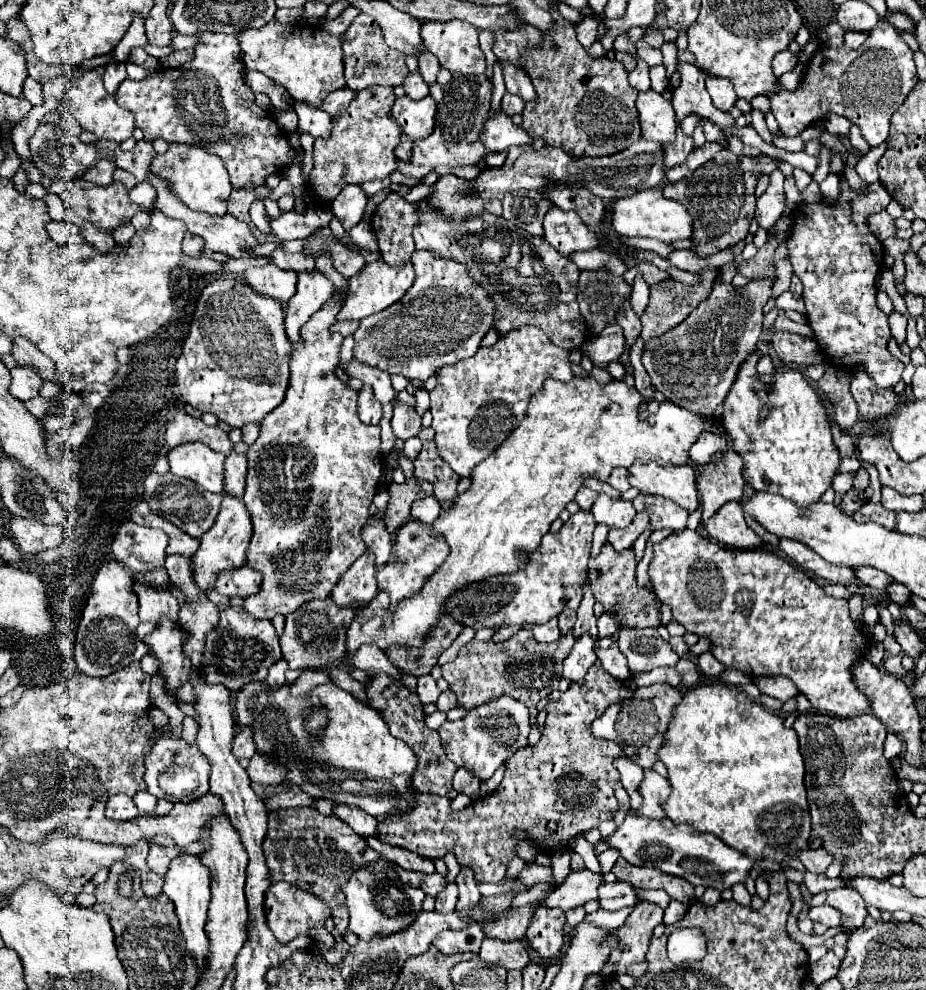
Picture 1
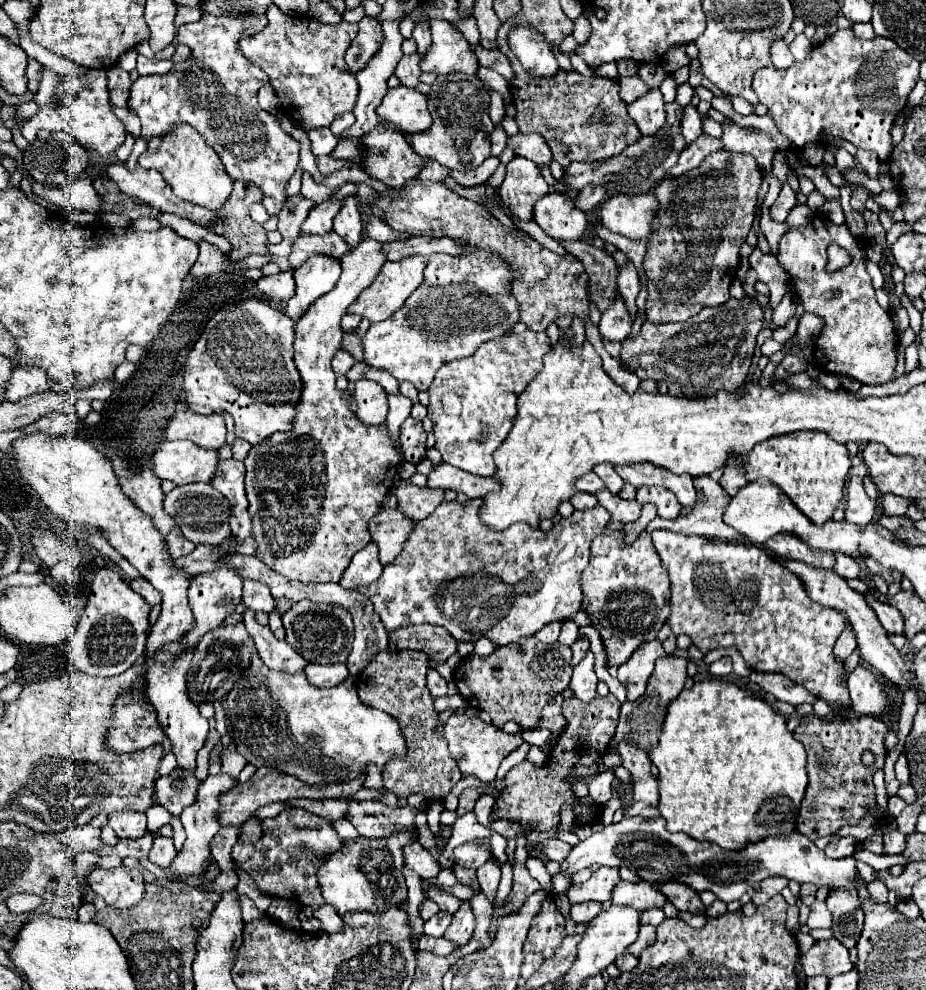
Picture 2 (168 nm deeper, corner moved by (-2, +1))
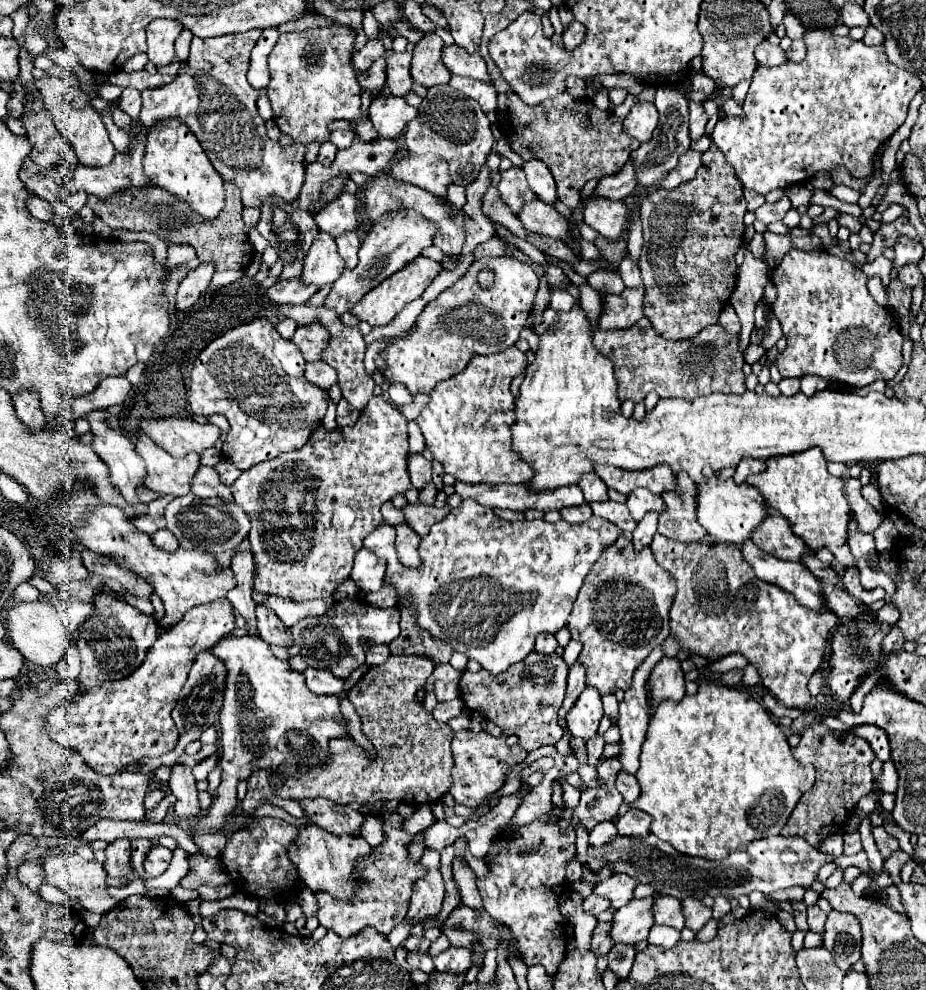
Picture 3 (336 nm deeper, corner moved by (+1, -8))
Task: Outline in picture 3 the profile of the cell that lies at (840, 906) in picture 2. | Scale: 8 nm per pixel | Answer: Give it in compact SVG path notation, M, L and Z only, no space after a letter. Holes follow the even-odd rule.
M833 910L827 916L823 932L823 948L833 954L833 962L847 974L861 958L861 926L859 920L847 912Z

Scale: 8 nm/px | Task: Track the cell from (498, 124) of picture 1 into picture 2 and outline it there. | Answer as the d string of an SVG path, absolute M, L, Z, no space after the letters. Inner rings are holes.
M518 133L518 135L512 135L508 137L506 141L508 149L512 149L516 155L520 157L526 157L530 161L534 161L536 165L544 165L544 163L550 163L552 159L552 153L546 145L546 141L540 137L540 135L530 135L530 133Z

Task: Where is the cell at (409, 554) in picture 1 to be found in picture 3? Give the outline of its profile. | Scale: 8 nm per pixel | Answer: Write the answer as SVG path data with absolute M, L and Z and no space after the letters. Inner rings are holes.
M463 500L459 508L453 508L447 518L437 522L429 536L421 540L419 556L423 564L417 570L405 568L397 560L387 524L379 526L379 534L369 534L363 544L367 550L387 560L385 584L395 586L397 606L403 604L403 598L409 592L409 608L417 610L417 624L421 628L427 628L435 638L451 644L455 652L477 660L487 672L501 674L511 664L527 658L527 654L533 652L537 634L557 632L567 626L567 616L579 594L583 578L603 548L615 542L619 536L621 530L615 524L595 516L583 524L569 524L565 520L555 524L547 524L545 520L505 522L499 520L491 508L485 508L475 500Z

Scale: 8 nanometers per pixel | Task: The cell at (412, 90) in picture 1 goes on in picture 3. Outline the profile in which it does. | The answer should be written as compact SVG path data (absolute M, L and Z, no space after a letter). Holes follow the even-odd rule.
M409 52L391 54L387 58L387 82L385 82L385 86L391 90L393 96L405 96L411 90L413 78L409 74L409 66L411 66Z

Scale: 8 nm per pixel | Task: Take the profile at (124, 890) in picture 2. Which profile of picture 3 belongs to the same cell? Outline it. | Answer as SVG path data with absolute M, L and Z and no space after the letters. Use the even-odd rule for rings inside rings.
M61 854L61 856L47 856L43 858L43 864L41 864L43 872L45 872L45 878L43 882L45 884L51 884L55 888L59 888L67 898L71 900L79 900L79 904L89 910L89 912L97 912L97 914L107 914L109 910L113 910L119 902L115 898L111 898L107 894L107 872L103 870L103 866L93 860L83 860L81 856L77 854Z

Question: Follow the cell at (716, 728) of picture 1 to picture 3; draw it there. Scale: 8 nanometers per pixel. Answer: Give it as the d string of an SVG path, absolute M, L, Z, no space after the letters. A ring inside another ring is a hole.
M701 684L697 694L693 696L685 696L681 702L661 702L655 710L655 714L649 720L649 730L647 730L647 740L643 742L641 748L641 756L639 756L641 764L639 770L635 774L635 778L639 780L641 786L641 796L633 802L633 804L621 804L619 812L625 814L629 808L637 808L647 812L653 822L651 822L651 832L659 838L659 840L667 840L675 850L679 850L681 854L687 856L699 856L699 858L707 858L707 860L723 860L729 856L729 852L733 850L745 850L749 842L757 840L757 838L767 838L767 836L777 836L781 832L781 828L785 826L787 818L791 816L795 804L799 802L799 798L813 786L815 782L815 768L813 766L801 766L795 758L793 752L787 744L787 736L781 732L781 728L771 720L769 712L757 702L753 700L753 696L735 690L731 686L723 686L723 684Z

